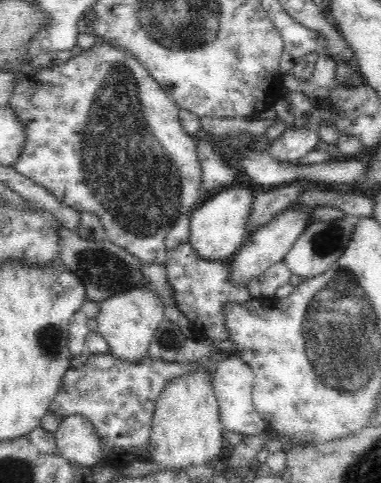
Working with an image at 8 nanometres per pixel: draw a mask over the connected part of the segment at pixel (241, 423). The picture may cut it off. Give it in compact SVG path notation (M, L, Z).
M232 353L213 367L211 377L212 389L219 404L219 419L224 430L244 434L246 437L263 433L267 429L266 421L253 405L252 390L255 377L246 362Z

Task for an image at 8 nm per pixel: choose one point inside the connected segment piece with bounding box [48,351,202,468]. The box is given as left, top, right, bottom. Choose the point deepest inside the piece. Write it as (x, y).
(118, 397)

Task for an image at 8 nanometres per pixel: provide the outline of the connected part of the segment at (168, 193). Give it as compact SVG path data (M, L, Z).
M102 40L87 50L77 50L71 59L57 64L53 67L39 67L35 72L21 76L15 82L12 94L9 96L7 106L10 107L17 119L23 126L25 132L25 143L21 155L13 164L13 167L26 178L32 179L34 183L50 191L62 204L78 209L80 212L93 212L99 218L106 229L105 238L124 248L130 255L136 256L142 263L164 265L168 258L166 247L166 236L172 229L174 221L182 215L189 216L197 206L201 193L201 164L197 157L196 136L189 135L182 128L179 119L179 108L174 100L170 99L166 92L156 83L156 79L150 75L146 67L126 49L114 47Z

